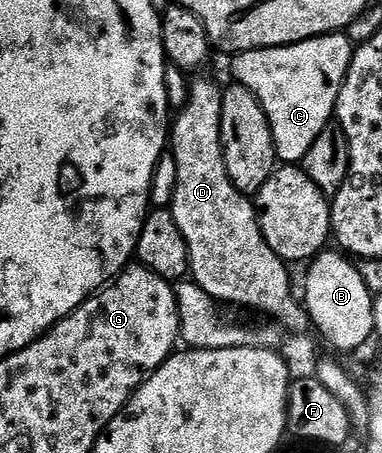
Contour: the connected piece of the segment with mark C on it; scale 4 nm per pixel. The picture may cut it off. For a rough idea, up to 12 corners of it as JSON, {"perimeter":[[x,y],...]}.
{"perimeter":[[346,34],[240,51],[283,165],[336,118]]}

